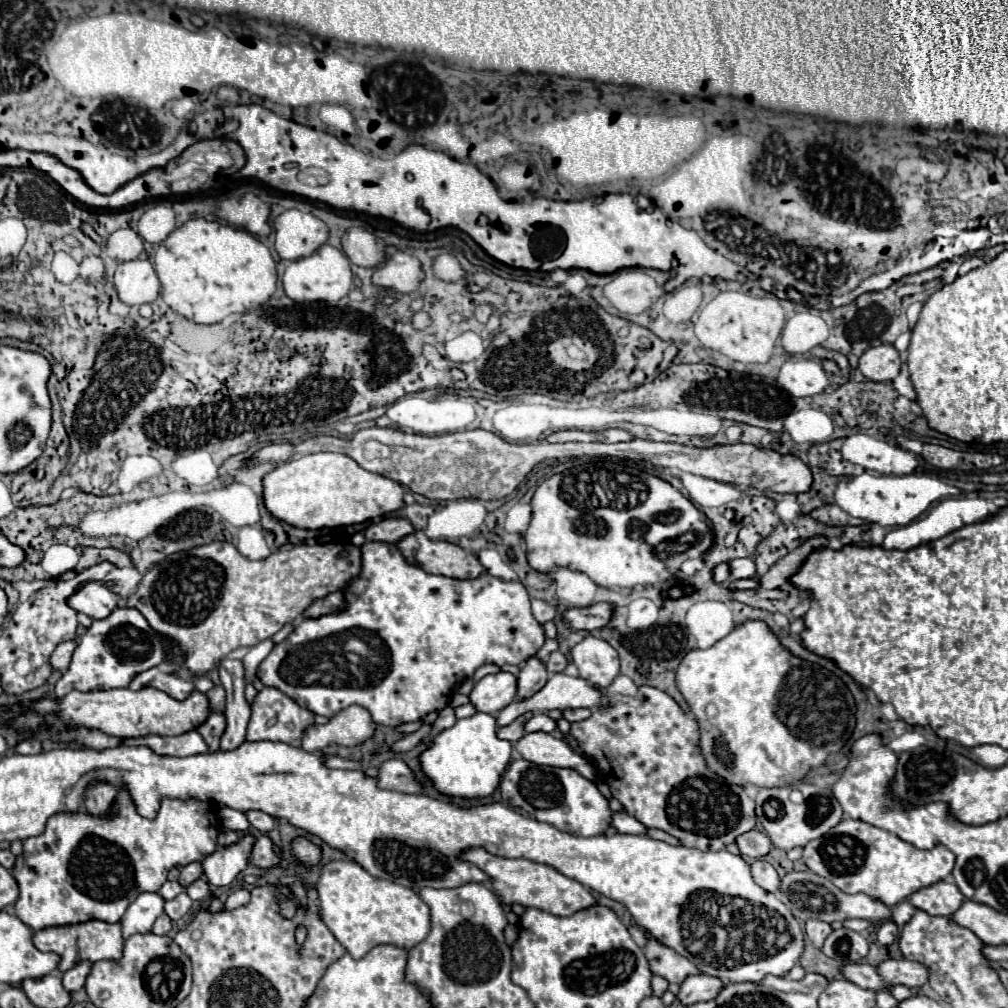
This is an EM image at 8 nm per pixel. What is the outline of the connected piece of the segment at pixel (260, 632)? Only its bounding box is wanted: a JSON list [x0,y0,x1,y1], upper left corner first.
[127,541,361,677]

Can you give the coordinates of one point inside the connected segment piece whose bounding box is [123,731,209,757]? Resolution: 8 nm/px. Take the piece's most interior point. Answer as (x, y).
(191, 743)

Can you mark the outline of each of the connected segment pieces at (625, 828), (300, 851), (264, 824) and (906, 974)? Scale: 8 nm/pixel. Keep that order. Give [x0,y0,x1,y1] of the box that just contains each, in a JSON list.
[[611,813,647,835],[293,839,321,865],[247,811,275,831],[877,959,927,989]]

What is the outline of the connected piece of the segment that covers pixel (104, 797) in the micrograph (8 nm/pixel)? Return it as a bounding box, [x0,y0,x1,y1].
[83,781,117,815]

